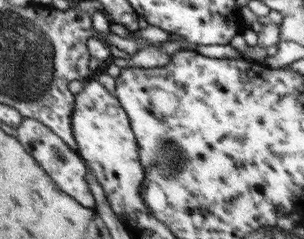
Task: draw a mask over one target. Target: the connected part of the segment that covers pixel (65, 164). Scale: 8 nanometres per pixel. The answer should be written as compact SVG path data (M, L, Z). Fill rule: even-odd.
M23 117L16 138L22 138L22 142L26 142L26 146L30 146L30 150L34 150L34 154L30 154L30 156L50 174L50 178L58 184L58 188L62 192L72 196L82 206L95 209L96 200L92 196L93 192L90 186L88 186L88 182L86 182L85 161L56 136L48 126L38 122L38 120L34 120L34 118Z

